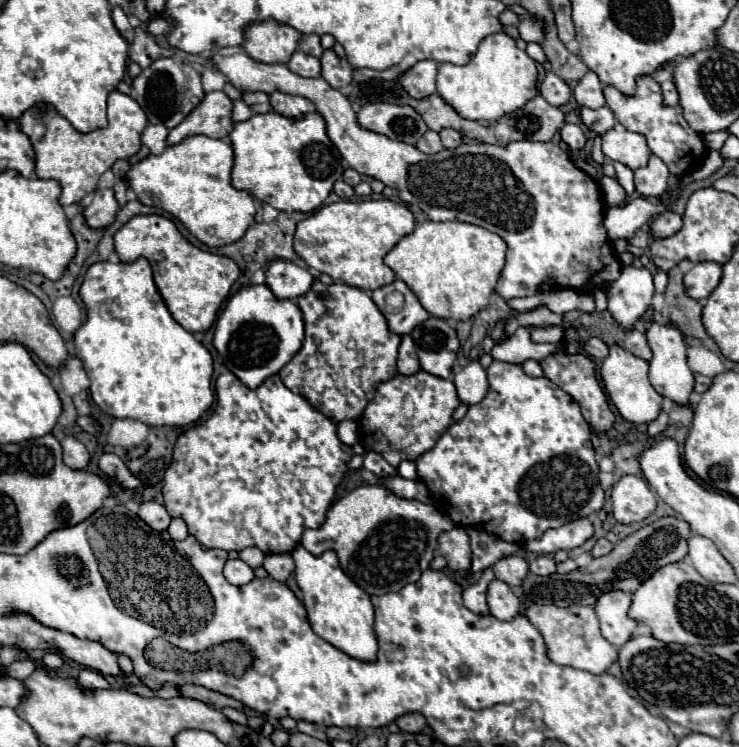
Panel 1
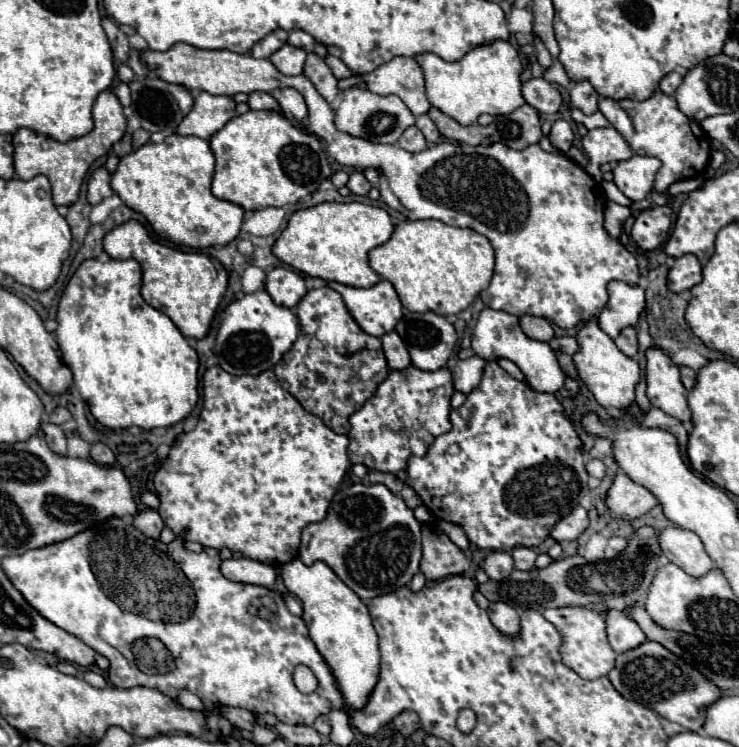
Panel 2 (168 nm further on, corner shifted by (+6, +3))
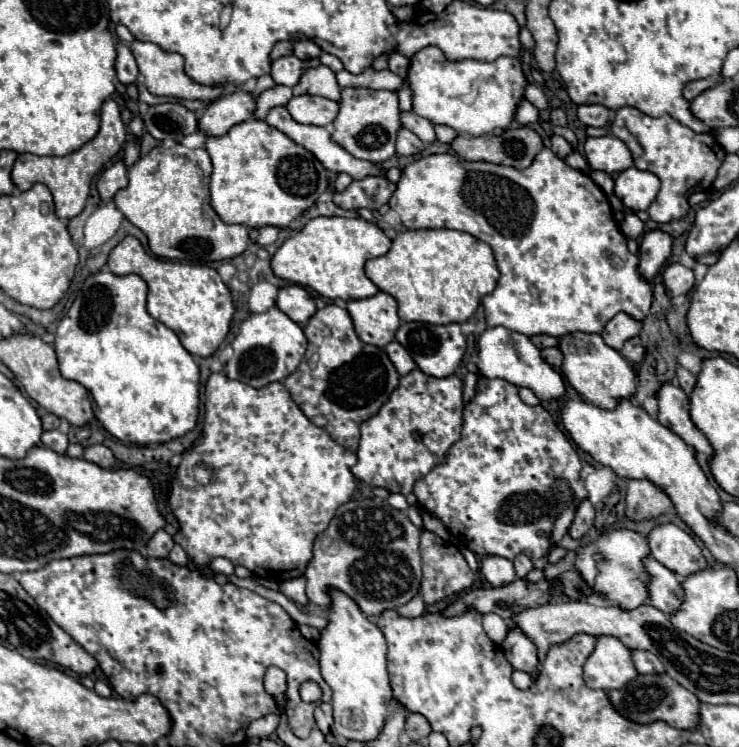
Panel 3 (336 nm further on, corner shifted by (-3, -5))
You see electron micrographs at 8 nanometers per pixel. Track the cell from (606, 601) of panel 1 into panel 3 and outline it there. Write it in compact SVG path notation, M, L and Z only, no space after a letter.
M630 650L632 662L640 674L660 674L664 672L662 662L656 658L656 654L648 650Z

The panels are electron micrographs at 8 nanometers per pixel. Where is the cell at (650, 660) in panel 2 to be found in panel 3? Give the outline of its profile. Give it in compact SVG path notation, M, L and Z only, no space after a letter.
M666 672L664 674L640 674L638 678L628 682L624 688L610 690L608 696L610 696L614 708L622 716L626 716L638 724L650 724L654 720L662 720L680 730L694 730L700 726L700 700L690 690L680 686Z

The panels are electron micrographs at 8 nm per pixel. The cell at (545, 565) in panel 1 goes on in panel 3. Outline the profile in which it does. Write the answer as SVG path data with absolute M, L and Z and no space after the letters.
M520 554L520 556L514 558L514 568L516 568L516 576L518 576L518 578L526 578L526 574L528 574L534 566L532 566L532 560L530 560L528 556Z

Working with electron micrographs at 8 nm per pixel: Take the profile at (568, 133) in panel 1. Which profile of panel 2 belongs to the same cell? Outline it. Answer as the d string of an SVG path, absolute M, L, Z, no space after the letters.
M557 120L549 132L549 140L555 148L559 148L561 152L569 152L571 144L573 144L573 130L565 120Z

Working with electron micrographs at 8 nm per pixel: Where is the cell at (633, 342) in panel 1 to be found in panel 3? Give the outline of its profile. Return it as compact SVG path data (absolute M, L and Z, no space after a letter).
M638 336L636 338L630 338L620 352L622 352L622 356L628 362L642 362L644 360L644 354L646 354L646 350L644 350L644 346L642 346L642 342L640 342Z

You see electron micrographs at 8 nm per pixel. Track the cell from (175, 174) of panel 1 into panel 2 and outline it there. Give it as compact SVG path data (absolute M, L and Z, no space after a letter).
M167 136L163 142L147 142L121 158L111 176L111 188L131 210L143 214L153 232L175 246L209 248L235 240L243 224L243 208L211 194L215 156L209 142L197 136Z

